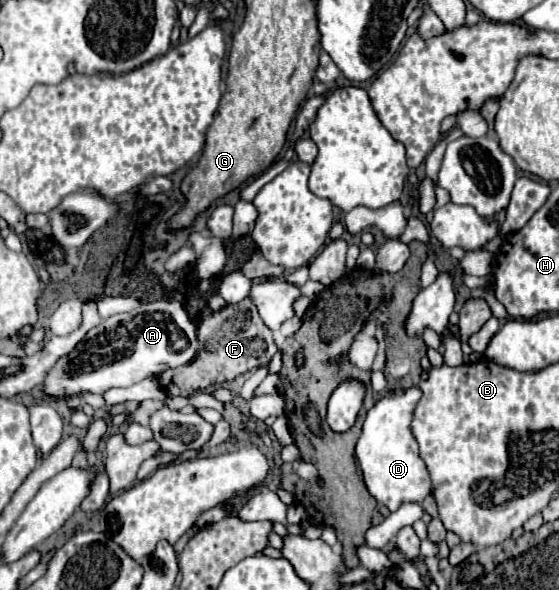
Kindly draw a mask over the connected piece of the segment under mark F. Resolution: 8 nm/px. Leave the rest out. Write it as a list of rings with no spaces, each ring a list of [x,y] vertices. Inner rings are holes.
[[[249,299],[235,305],[227,305],[219,313],[205,315],[197,327],[197,337],[199,337],[201,349],[195,361],[177,369],[167,369],[163,371],[163,375],[159,375],[159,385],[169,397],[175,397],[175,395],[189,397],[199,389],[207,389],[215,383],[231,381],[241,373],[267,365],[273,353],[277,351],[271,329],[259,319],[255,303]]]

